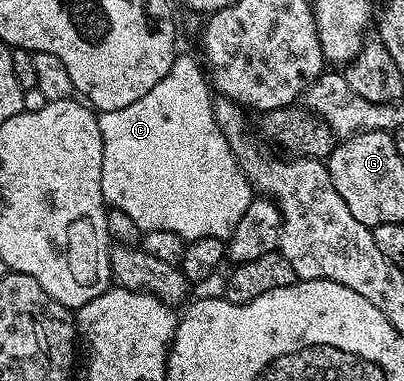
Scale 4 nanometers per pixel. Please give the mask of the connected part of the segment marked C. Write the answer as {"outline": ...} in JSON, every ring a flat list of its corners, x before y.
{"outline":[[185,53,182,57,174,56,171,71,143,99,135,99,131,107,101,113,97,122,103,135,101,190,106,202,132,218,141,230,171,231,186,242,233,233,239,219,243,219,246,204,253,200,255,189,246,182,245,173,215,119,214,104,215,97,202,64]]}

